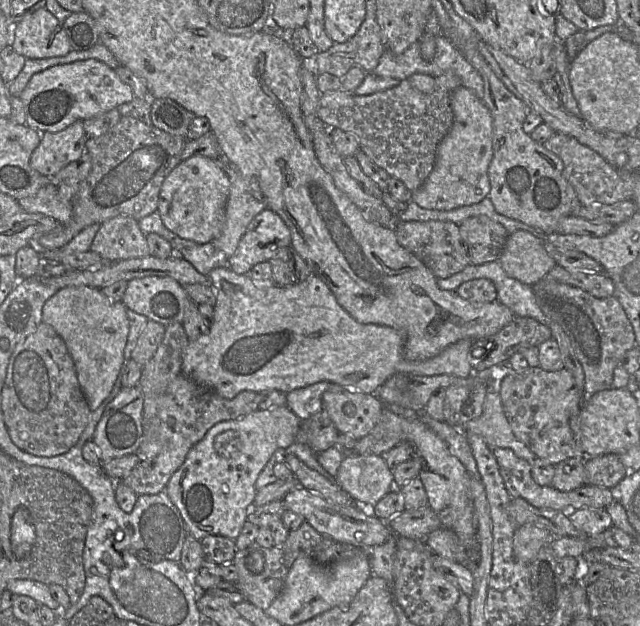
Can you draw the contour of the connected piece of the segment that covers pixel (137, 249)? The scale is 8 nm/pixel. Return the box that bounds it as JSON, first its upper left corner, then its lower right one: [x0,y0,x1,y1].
[90,216,153,261]

